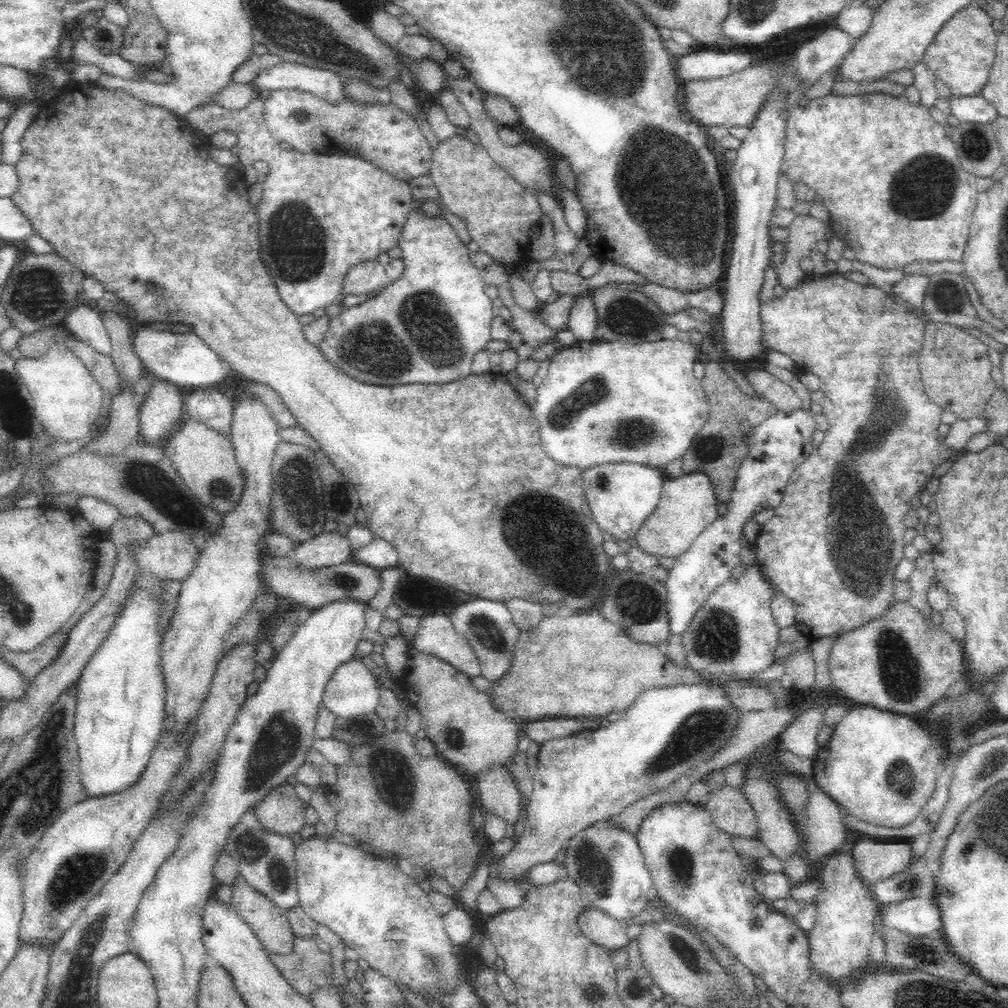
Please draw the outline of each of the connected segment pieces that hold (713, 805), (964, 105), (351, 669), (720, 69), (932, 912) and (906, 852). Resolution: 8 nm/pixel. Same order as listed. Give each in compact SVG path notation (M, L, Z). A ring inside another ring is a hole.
M726 783L712 789L703 808L708 811L713 823L733 839L759 838L758 819L741 785Z
M978 94L948 98L952 114L961 122L991 125L1000 118L1000 109Z
M353 657L336 668L321 700L334 716L348 718L368 714L375 710L379 684L366 665Z
M741 49L730 52L696 52L678 57L679 72L683 81L694 78L716 78L743 70L754 63L754 52Z
M923 898L888 903L883 909L884 924L914 938L941 935L944 923L937 905Z
M857 837L853 842L856 867L871 887L906 871L912 861L911 846L905 841L880 842Z

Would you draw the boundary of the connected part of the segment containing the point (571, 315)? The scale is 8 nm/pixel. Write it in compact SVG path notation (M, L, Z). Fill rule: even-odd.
M590 293L576 294L569 306L567 329L578 341L592 340L595 310Z

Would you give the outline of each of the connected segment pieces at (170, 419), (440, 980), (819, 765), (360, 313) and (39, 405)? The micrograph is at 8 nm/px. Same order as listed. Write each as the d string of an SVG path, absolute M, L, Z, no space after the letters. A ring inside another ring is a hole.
M158 379L158 386L140 410L140 437L150 443L162 442L163 436L185 417L183 400L178 385Z
M326 833L303 839L295 845L298 897L300 906L320 924L327 925L355 952L366 959L369 968L384 973L395 983L403 983L420 995L441 1000L461 983L458 955L452 950L443 927L443 917L432 906L428 895L391 858L376 859L359 846L338 843Z
M861 705L848 711L836 725L831 740L822 746L818 758L814 759L816 771L812 775L816 778L819 788L828 793L838 805L842 804L842 810L849 812L852 819L859 819L863 824L868 823L876 827L898 828L899 826L912 822L920 814L922 807L930 800L932 793L935 791L938 769L940 767L939 754L935 749L935 739L928 731L928 728L922 726L922 724L918 724L918 721L912 718L911 714L895 713L868 705Z
M412 212L398 244L402 249L402 259L406 261L404 276L389 282L374 298L351 306L331 318L317 348L330 364L363 383L390 386L418 382L447 383L463 379L471 373L474 353L484 350L491 339L490 319L493 313L492 300L484 293L485 284L470 261L470 252L443 216L430 218L423 212Z
M64 337L54 340L42 355L18 360L18 373L33 396L35 413L42 425L50 427L52 431L58 431L64 437L65 442L92 434L91 429L99 419L100 410L103 408L103 388L100 381L96 380L94 373L88 369L88 365L84 364L84 361L72 351L72 347L66 343Z

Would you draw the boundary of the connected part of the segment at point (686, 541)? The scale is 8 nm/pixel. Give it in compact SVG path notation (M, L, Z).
M692 471L678 478L666 478L663 488L659 504L640 524L640 529L633 538L642 553L657 558L676 557L686 552L692 540L718 516L714 488L703 472Z

